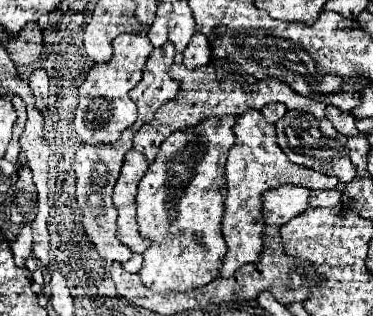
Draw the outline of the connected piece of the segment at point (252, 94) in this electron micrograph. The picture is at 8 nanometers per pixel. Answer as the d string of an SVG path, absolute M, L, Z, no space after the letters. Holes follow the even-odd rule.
M173 65L171 67L171 77L181 83L181 95L177 95L173 101L165 103L155 113L155 119L151 123L143 125L135 133L135 139L133 139L133 149L143 153L149 163L155 161L159 145L163 143L163 139L167 135L171 135L173 131L195 127L203 119L209 119L209 117L217 117L217 119L221 119L221 117L239 117L239 115L247 113L249 109L261 109L263 105L275 103L275 101L285 103L287 109L307 111L315 117L323 117L323 111L325 111L323 103L309 101L307 97L301 97L299 93L293 93L291 87L287 87L283 81L277 81L277 79L263 79L263 81L257 81L257 85L237 85L237 81L217 81L217 77L213 77L211 65L205 65L201 69L194 70L187 69L185 65ZM225 89L231 89L231 91L225 91Z

